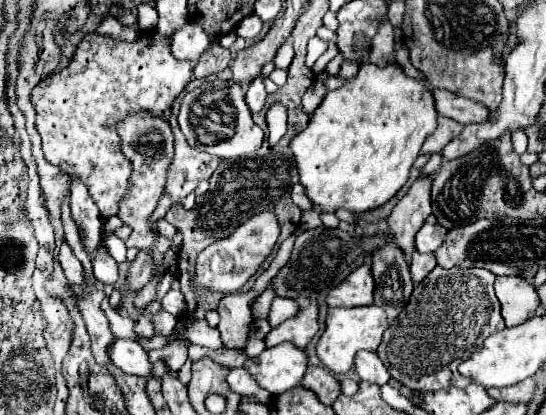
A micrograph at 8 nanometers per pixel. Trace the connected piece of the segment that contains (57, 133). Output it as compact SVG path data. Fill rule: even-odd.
M159 21L153 31L141 31L139 41L129 43L121 39L113 39L107 35L87 33L77 45L77 51L69 65L57 71L53 77L45 77L37 87L31 91L31 103L37 111L35 127L43 141L45 159L65 173L75 173L89 189L93 201L99 207L103 217L117 215L119 203L129 191L129 177L131 177L131 163L121 155L117 131L113 131L113 115L125 115L125 111L165 111L173 105L177 95L185 89L193 75L191 61L179 61L171 55L171 41L165 39L179 27L167 27L167 21Z

